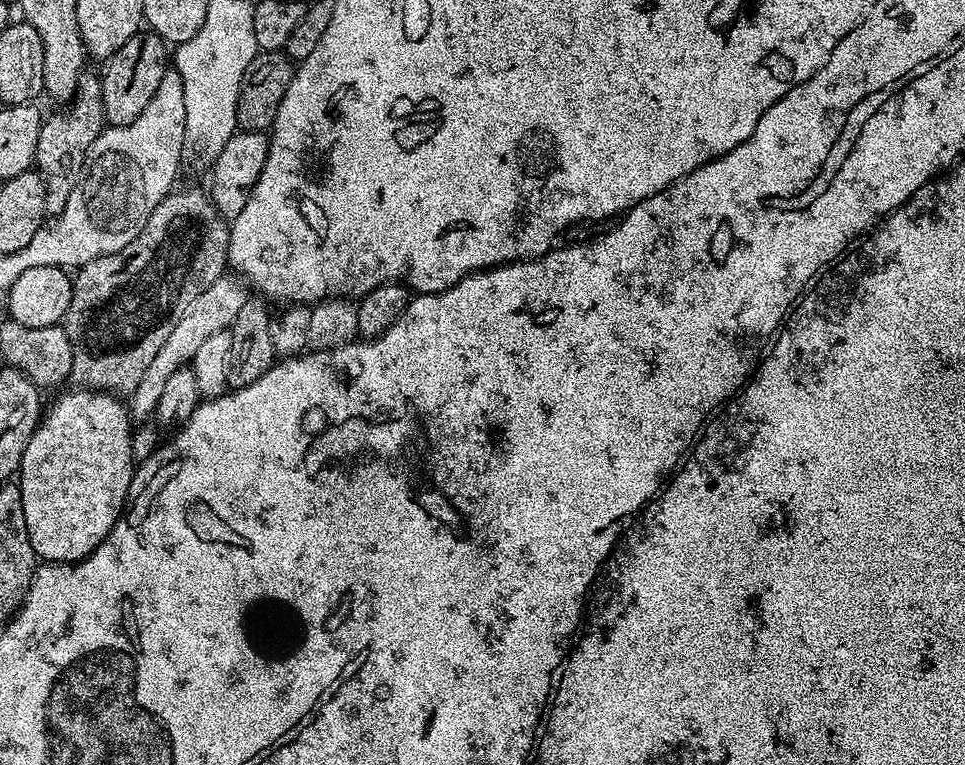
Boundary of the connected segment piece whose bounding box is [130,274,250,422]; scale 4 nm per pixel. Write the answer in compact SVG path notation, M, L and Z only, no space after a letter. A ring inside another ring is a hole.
M225 274L210 282L210 286L206 286L206 290L202 290L202 294L198 294L198 298L190 302L182 318L178 318L170 338L166 338L162 350L158 350L158 354L150 362L150 367L146 369L146 374L142 374L138 386L132 391L130 416L133 421L147 421L155 413L158 398L162 398L162 390L173 376L174 370L191 365L194 354L198 354L198 346L202 346L206 338L231 329L234 318L238 318L238 310L242 310L242 306L250 298L249 293L244 293L243 287L245 288L245 285L239 279Z

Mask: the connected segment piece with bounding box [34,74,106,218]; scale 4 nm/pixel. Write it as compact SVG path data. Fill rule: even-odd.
M96 74L94 76L81 75L76 92L65 108L68 108L65 112L56 112L49 120L47 117L41 123L34 165L35 171L40 173L42 182L46 186L44 211L52 218L59 217L60 211L69 201L70 190L74 190L80 177L84 156L90 150L94 138L98 138L98 134L106 127L100 76Z

